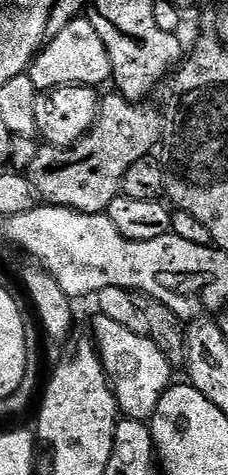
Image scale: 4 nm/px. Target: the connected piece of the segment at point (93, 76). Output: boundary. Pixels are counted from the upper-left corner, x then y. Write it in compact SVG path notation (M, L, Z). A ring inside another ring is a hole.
M81 16L66 24L64 31L58 32L58 36L47 39L46 45L32 59L32 65L26 72L40 92L57 90L63 86L100 88L104 81L107 83L111 79L112 65L106 44L102 44L102 36L94 32L87 17Z

